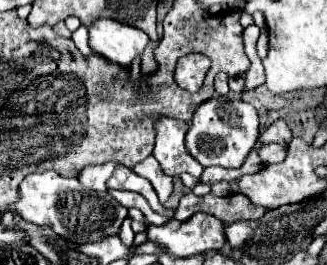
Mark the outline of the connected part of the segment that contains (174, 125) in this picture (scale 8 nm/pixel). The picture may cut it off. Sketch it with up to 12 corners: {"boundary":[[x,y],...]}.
{"boundary":[[158,118],[154,158],[164,174],[202,174],[186,146],[188,122]]}

